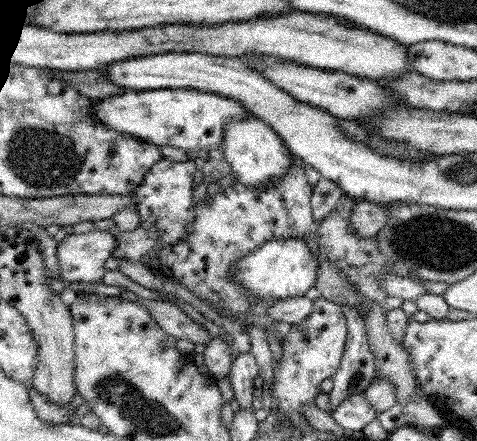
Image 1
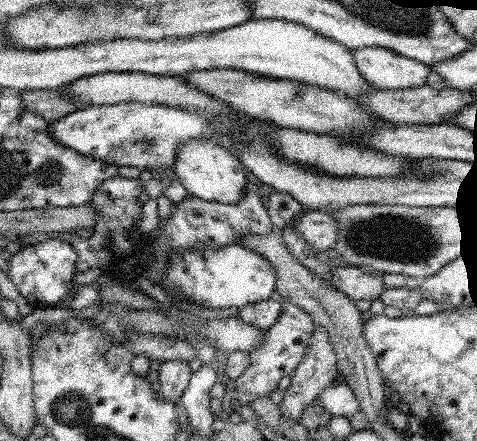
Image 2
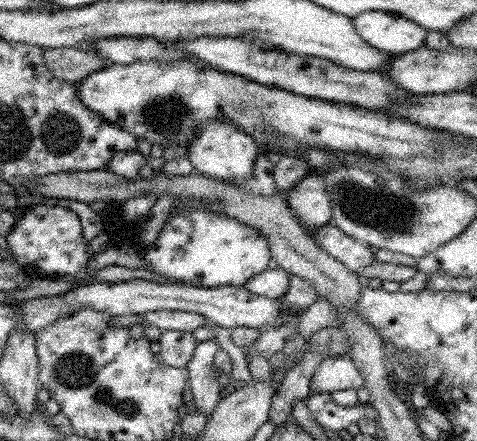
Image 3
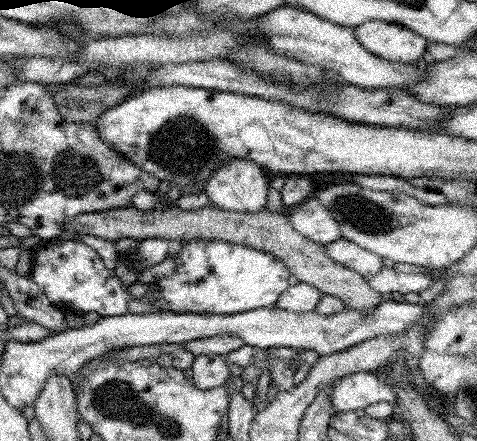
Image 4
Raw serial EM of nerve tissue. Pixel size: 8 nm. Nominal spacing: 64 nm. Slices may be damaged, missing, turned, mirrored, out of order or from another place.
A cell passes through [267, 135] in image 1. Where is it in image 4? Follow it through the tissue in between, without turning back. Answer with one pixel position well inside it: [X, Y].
[242, 188]

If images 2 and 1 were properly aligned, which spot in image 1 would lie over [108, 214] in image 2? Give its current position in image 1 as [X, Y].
[157, 201]

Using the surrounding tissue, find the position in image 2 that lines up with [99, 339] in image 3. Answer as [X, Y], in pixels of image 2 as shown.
[97, 374]

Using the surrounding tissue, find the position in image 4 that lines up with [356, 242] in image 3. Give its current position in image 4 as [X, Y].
[375, 256]

